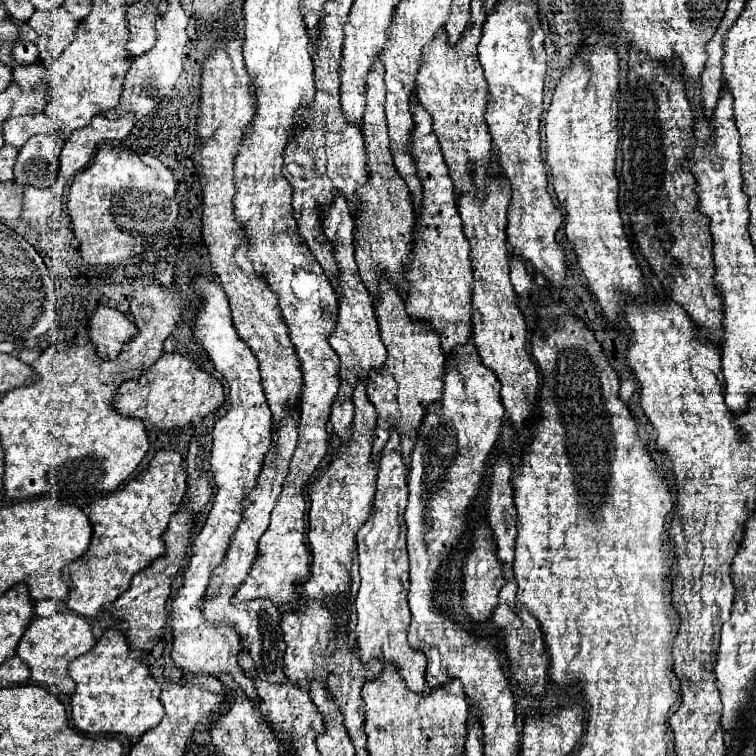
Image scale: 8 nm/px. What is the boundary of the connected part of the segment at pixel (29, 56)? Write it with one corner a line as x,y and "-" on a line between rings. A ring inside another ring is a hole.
21,42
19,46
15,46
15,48
13,48
13,56
15,56
17,66
33,64
33,62
37,62
37,58
39,58
37,46
35,46
33,42

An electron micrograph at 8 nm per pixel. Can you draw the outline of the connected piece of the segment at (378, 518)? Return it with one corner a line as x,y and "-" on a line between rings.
393,430
389,442
379,456
377,494
367,522
357,532
359,576
361,586
355,598
357,610
357,654
361,662
377,658
385,664
395,664
407,688
421,694
425,688
425,656
415,652
407,642
411,612
407,604
409,592
409,560
405,546
405,506
407,506
407,468
401,460
399,434

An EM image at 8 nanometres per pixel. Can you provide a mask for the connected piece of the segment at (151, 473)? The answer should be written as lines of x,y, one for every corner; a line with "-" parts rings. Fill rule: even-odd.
159,450
145,472
129,480
123,488
91,502
91,544
83,556
67,566
69,574
63,572
63,580
69,588
65,600
69,610
77,616
93,618
101,606
111,604
129,588
133,574
163,554
163,530
167,528
169,518
181,508
187,490
185,480
187,474
183,470
181,454

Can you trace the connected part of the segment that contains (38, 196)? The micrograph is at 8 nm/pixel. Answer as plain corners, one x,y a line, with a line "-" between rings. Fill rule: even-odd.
25,186
25,206
21,212
23,220
47,220
61,212
61,198
53,196
51,190

